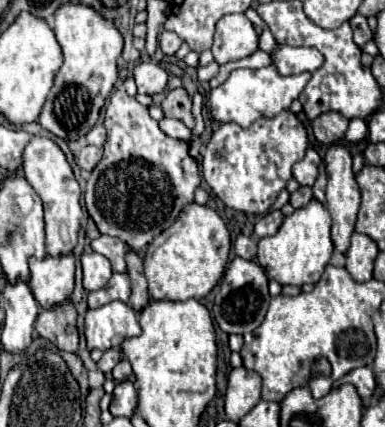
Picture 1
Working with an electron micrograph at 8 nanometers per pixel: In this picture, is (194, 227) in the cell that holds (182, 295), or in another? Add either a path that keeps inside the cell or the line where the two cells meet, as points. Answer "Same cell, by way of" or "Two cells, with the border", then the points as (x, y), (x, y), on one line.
Same cell, by way of (182, 275), (196, 262)

